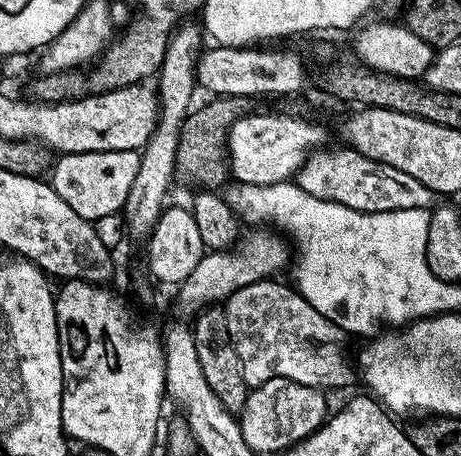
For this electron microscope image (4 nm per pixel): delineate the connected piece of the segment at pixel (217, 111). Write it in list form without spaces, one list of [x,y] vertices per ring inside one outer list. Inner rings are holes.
[[[230,96],[209,100],[212,101],[202,105],[200,109],[197,107],[189,111],[188,117],[180,128],[178,150],[176,151],[176,176],[184,179],[188,184],[200,184],[196,186],[204,190],[220,190],[230,180],[226,149],[232,124],[244,116],[253,115],[254,100],[251,96]]]

